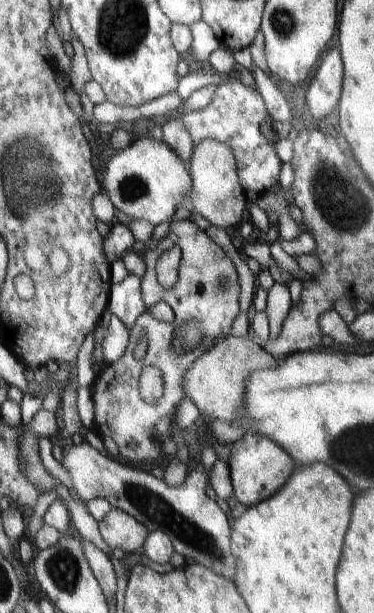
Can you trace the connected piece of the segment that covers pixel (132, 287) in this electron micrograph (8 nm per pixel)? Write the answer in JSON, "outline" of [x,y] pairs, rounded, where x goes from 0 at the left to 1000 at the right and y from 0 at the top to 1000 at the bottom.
{"outline":[[[340,449],[332,458],[297,463],[286,502],[299,515],[316,517],[337,530],[342,540],[353,540],[358,527],[390,506],[377,483],[377,454]]]}

